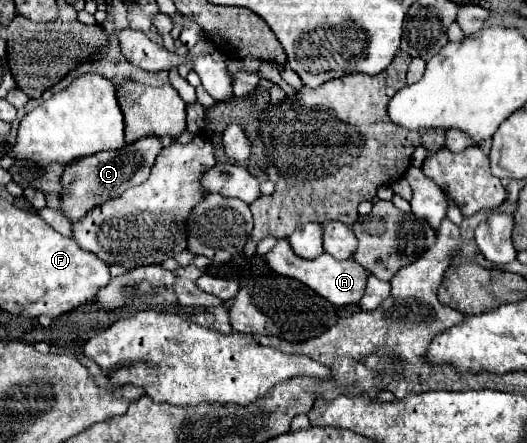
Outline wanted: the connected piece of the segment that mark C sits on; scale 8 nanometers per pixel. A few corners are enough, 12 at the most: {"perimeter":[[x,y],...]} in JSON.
{"perimeter":[[159,136],[75,160],[65,216],[145,182],[163,150]]}

